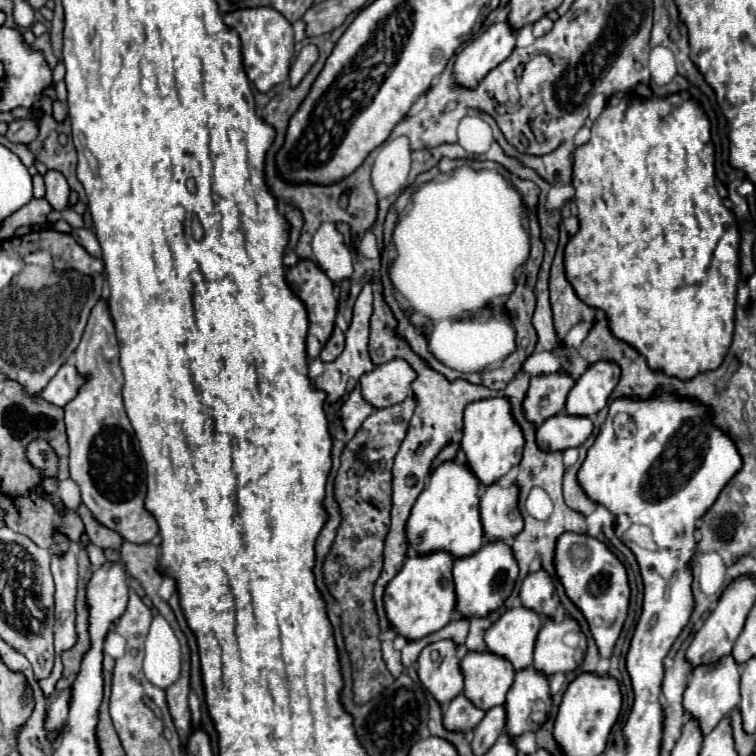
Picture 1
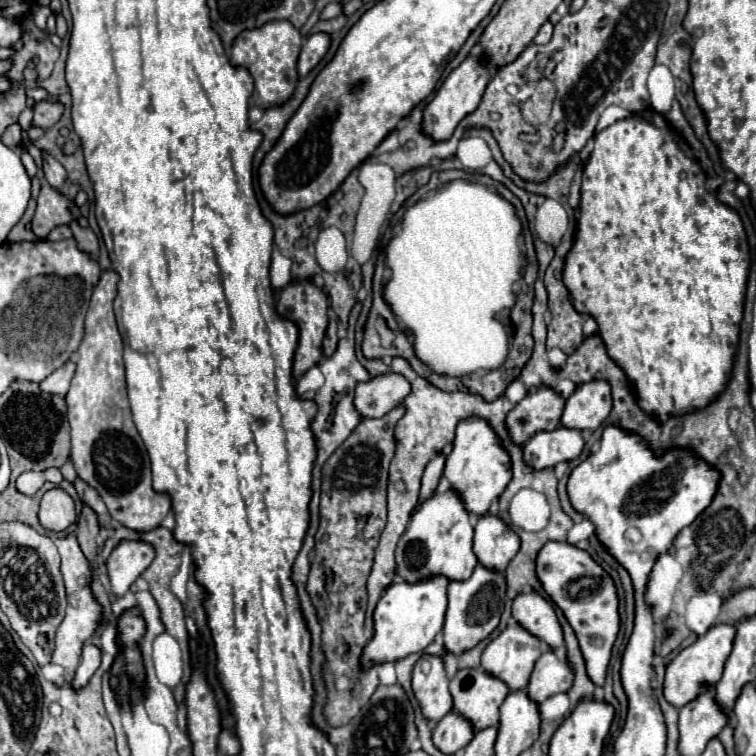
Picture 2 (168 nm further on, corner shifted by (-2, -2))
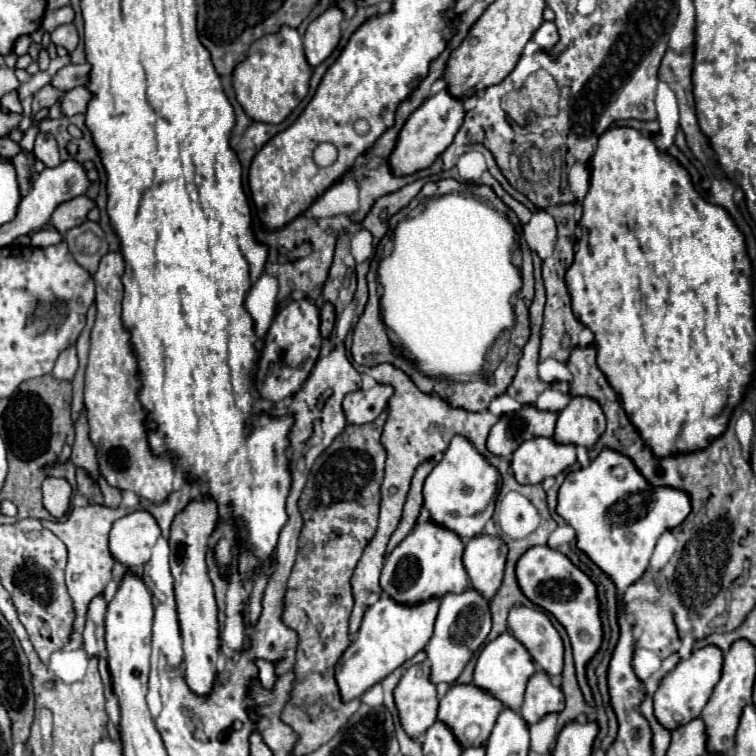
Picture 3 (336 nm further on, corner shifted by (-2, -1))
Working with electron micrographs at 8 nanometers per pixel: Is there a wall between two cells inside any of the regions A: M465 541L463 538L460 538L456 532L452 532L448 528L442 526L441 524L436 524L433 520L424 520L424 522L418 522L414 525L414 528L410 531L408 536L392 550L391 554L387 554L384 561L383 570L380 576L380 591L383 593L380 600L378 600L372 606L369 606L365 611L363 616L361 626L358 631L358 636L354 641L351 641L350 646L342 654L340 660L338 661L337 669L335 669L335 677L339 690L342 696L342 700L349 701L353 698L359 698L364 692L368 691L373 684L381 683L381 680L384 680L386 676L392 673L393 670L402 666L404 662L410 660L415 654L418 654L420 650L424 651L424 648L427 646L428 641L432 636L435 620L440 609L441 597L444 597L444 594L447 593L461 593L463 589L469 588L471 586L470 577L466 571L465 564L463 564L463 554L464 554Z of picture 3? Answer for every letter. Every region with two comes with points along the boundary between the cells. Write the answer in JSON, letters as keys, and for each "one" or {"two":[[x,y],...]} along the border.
{"A":{"two":[[382,594],[390,595],[402,603],[413,603],[429,596],[440,597]]}}

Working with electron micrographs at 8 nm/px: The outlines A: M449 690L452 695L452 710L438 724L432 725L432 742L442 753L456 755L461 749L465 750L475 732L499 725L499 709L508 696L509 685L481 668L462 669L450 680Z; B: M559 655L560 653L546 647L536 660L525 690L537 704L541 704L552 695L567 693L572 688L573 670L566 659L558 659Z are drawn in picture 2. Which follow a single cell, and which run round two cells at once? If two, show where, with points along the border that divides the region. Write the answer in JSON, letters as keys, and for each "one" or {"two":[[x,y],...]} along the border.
{"A":{"two":[[452,710],[463,716],[475,731]]},"B":"one"}

